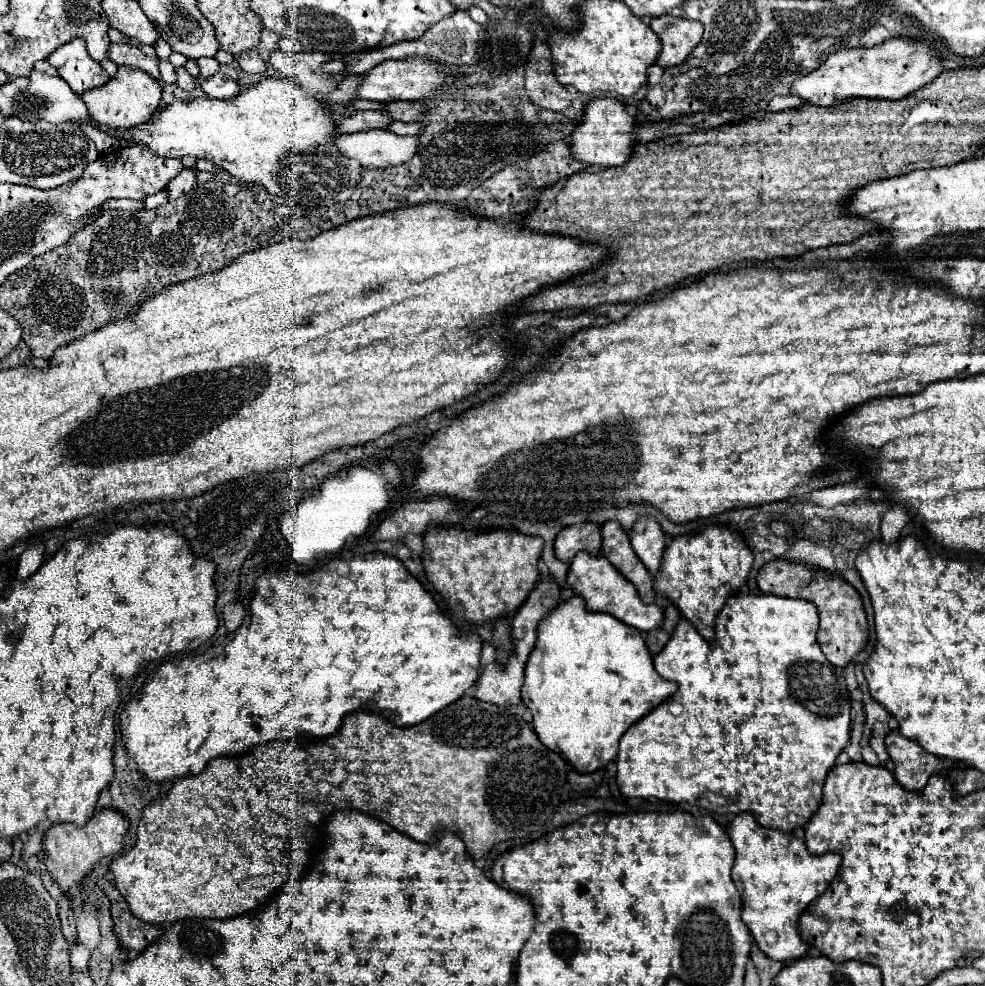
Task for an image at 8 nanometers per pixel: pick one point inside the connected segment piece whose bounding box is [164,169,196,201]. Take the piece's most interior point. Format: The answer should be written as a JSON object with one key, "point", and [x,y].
{"point":[185,181]}

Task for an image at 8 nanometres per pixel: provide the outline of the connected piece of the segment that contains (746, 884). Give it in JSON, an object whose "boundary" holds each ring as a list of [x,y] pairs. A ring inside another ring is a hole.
{"boundary":[[[740,813],[730,821],[728,835],[734,843],[737,855],[732,868],[732,879],[742,895],[742,921],[744,921],[744,925],[750,929],[758,947],[770,959],[788,961],[788,959],[804,957],[808,951],[808,943],[804,943],[798,935],[798,917],[802,915],[802,911],[806,909],[806,905],[810,901],[814,901],[822,891],[828,889],[828,883],[838,873],[842,857],[836,853],[826,853],[820,857],[810,855],[804,841],[796,839],[792,833],[782,833],[782,831],[760,827],[760,823],[756,823],[756,817],[752,817],[748,813]]]}

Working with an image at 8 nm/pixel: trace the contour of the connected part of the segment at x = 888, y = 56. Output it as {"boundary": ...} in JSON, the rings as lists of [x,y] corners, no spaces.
{"boundary":[[[890,37],[872,49],[840,49],[832,53],[818,69],[818,75],[822,77],[818,95],[808,101],[812,105],[834,105],[840,99],[850,99],[850,97],[896,101],[928,85],[940,73],[942,73],[940,57],[936,55],[936,51],[930,47],[928,41]]]}

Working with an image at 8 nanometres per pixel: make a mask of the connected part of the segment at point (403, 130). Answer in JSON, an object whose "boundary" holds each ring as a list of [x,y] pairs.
{"boundary":[[[392,121],[388,131],[396,133],[396,135],[416,135],[420,133],[420,125],[416,123],[402,123],[402,121]]]}

